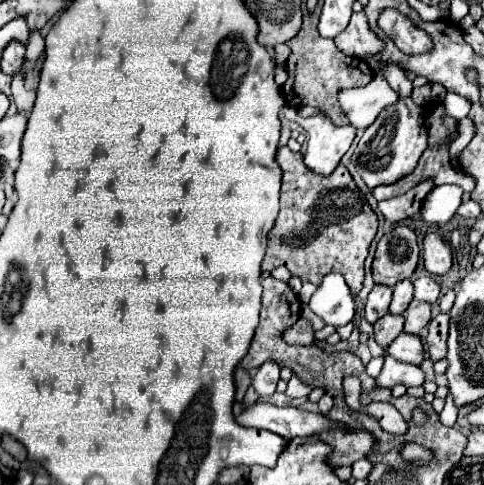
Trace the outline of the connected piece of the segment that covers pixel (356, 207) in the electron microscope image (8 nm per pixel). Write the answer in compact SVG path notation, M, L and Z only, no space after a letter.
M287 146L277 150L277 162L283 170L283 186L281 186L281 210L277 224L269 232L269 242L267 242L267 254L261 264L263 270L273 270L277 266L287 266L293 276L299 276L305 282L321 284L321 280L329 272L339 272L349 290L351 296L357 296L363 288L363 262L369 252L369 244L373 242L377 234L377 216L363 198L361 190L353 182L351 174L343 164L335 168L335 172L327 178L315 176L311 170L305 168L303 164L303 154L301 152L291 152Z

